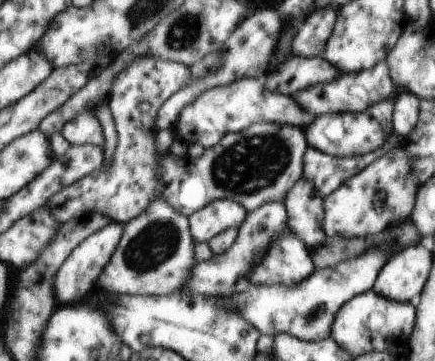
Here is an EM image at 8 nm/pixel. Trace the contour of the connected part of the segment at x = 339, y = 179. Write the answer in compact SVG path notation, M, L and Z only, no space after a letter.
M391 131L386 141L382 143L382 147L365 155L342 158L331 157L308 146L304 155L304 168L301 170L301 177L310 181L321 198L324 198L346 183L350 177L370 165L374 159L392 151L394 147L398 149L403 145L403 142L404 137Z

